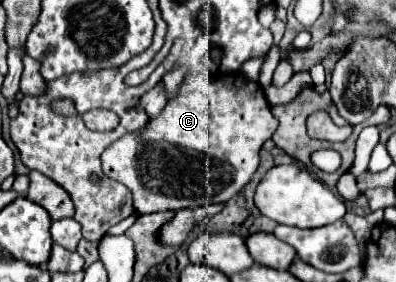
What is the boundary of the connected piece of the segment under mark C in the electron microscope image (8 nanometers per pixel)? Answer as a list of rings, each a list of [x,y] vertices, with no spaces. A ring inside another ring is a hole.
[[[203,70],[201,74],[185,76],[179,96],[169,102],[157,118],[149,120],[143,132],[117,140],[101,154],[103,174],[131,190],[139,214],[221,204],[239,194],[251,180],[259,168],[259,150],[263,142],[273,136],[275,128],[277,120],[273,118],[271,106],[257,82],[245,80],[239,72],[211,76],[209,70]]]

